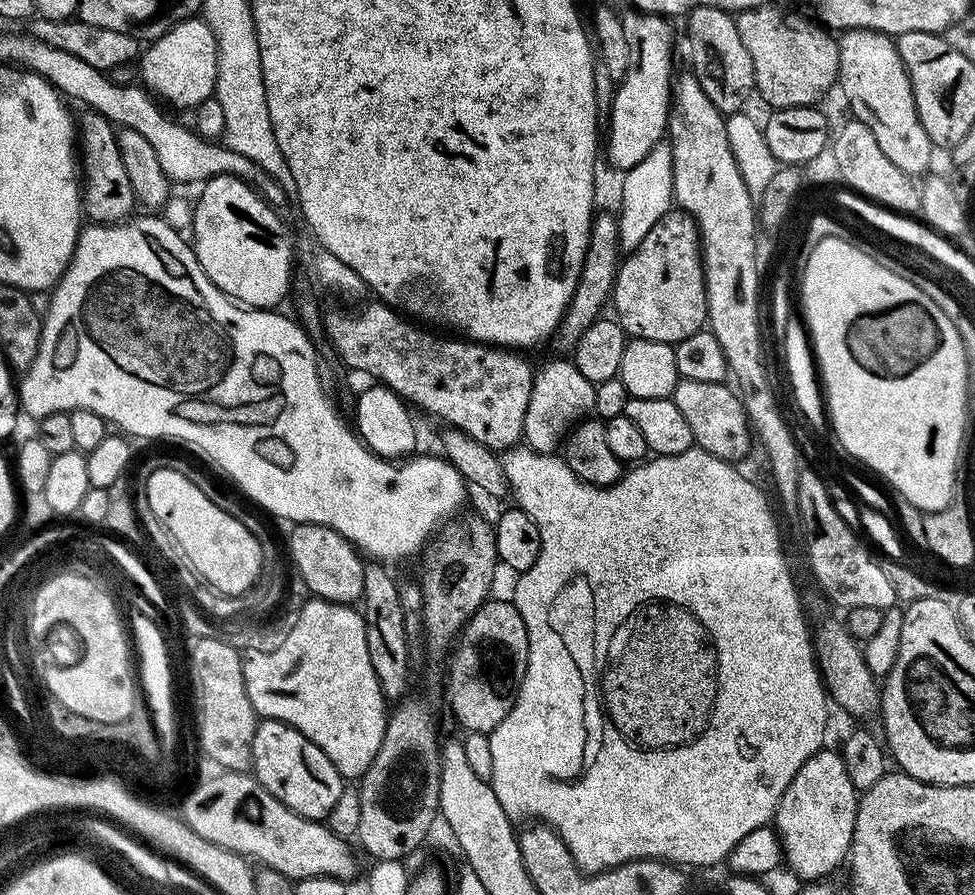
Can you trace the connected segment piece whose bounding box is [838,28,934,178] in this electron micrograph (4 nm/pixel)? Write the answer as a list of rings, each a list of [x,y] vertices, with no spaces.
[[[866,28],[847,29],[841,36],[838,85],[846,93],[851,115],[870,127],[882,154],[894,166],[913,178],[925,175],[934,145],[917,118],[912,87],[895,41],[885,33]]]

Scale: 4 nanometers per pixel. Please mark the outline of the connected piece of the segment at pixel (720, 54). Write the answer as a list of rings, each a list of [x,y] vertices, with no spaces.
[[[693,8],[687,13],[688,48],[692,51],[691,71],[695,72],[706,98],[714,102],[718,111],[725,114],[739,113],[746,96],[755,89],[754,62],[742,46],[736,16],[720,8]]]

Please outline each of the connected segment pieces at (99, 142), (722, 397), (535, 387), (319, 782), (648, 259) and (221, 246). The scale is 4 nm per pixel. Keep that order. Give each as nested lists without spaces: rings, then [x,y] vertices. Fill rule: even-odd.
[[[91,110],[84,113],[85,116],[78,120],[78,148],[82,153],[82,212],[87,219],[89,216],[92,224],[119,224],[133,215],[132,207],[137,207],[138,201],[116,145],[117,133],[106,117]]]
[[[677,379],[676,388],[670,399],[678,410],[682,410],[686,422],[692,431],[695,447],[706,450],[718,458],[729,462],[740,462],[740,459],[754,448],[754,433],[740,397],[727,383],[694,382]]]
[[[556,358],[541,366],[533,375],[532,393],[524,419],[523,443],[535,452],[552,454],[563,445],[565,437],[595,409],[596,385],[590,383],[568,358]]]
[[[264,718],[256,725],[256,733],[252,739],[251,763],[256,763],[254,775],[260,785],[274,798],[278,798],[292,812],[305,816],[307,820],[323,821],[332,813],[338,798],[344,793],[346,781],[340,771],[326,758],[326,754],[314,742],[310,742],[296,728],[289,728],[280,720]]]
[[[679,210],[667,212],[638,247],[629,253],[617,267],[613,284],[612,307],[624,332],[633,339],[662,341],[675,345],[701,331],[707,321],[703,260],[700,258],[699,228],[695,220]]]
[[[214,176],[203,181],[200,197],[191,209],[190,243],[202,270],[224,291],[224,295],[241,305],[257,310],[272,310],[284,300],[292,282],[292,236],[280,221],[281,213],[267,203],[253,185],[234,176]]]

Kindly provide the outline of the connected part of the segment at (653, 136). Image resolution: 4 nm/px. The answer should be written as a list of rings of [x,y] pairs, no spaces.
[[[642,12],[631,13],[632,17],[624,20],[626,42],[630,42],[630,66],[626,74],[615,85],[616,93],[610,96],[612,112],[608,116],[606,129],[608,129],[608,160],[619,170],[627,170],[638,166],[654,146],[665,139],[668,131],[668,111],[672,105],[672,28],[667,19],[660,14]]]

